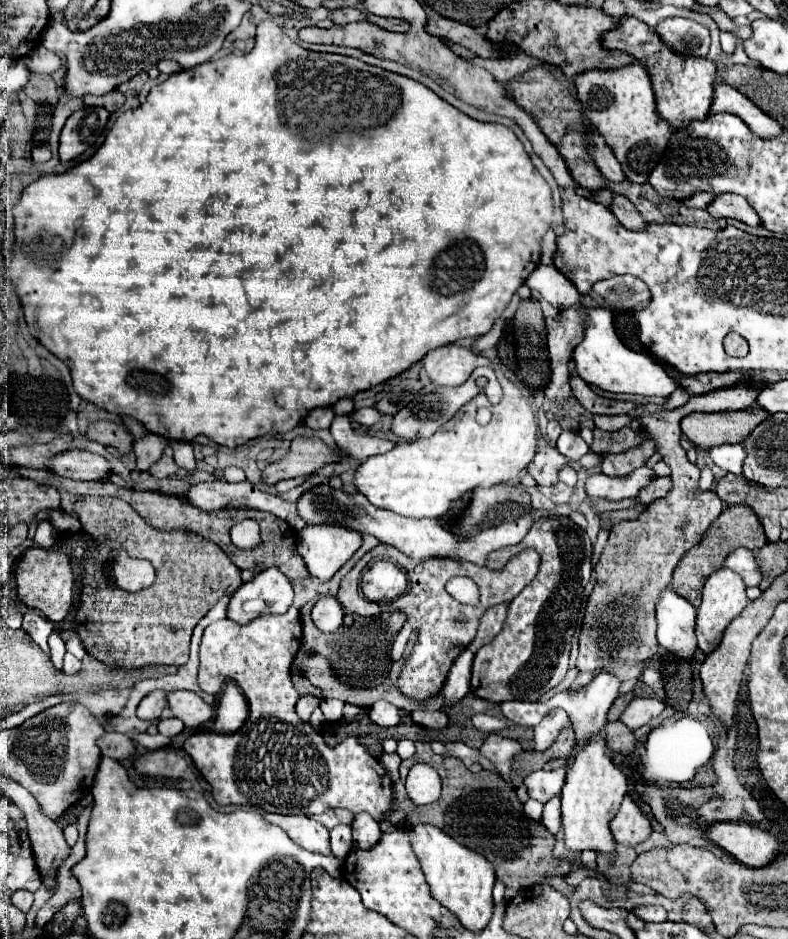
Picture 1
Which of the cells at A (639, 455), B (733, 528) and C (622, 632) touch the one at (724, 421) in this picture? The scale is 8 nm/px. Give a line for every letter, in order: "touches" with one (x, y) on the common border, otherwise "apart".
A: apart
B: apart
C: touches (711, 412)

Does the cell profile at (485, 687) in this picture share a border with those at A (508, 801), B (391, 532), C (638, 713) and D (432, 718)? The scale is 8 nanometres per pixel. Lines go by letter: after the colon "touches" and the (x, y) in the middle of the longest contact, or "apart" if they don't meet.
A: apart
B: touches (518, 542)
C: apart
D: apart

